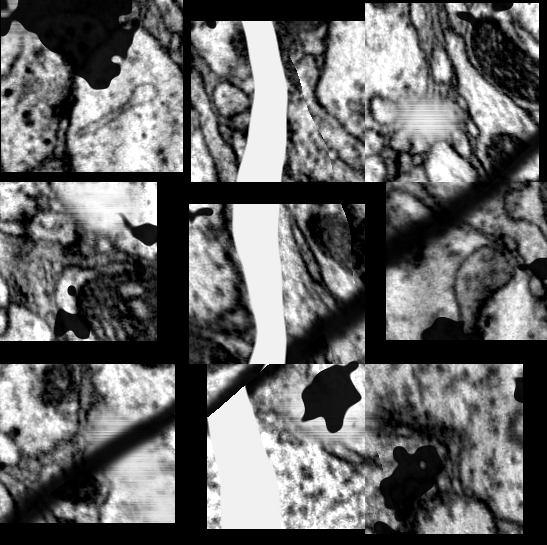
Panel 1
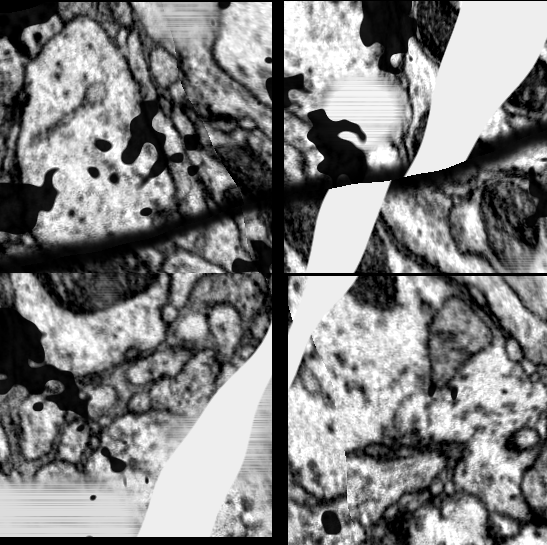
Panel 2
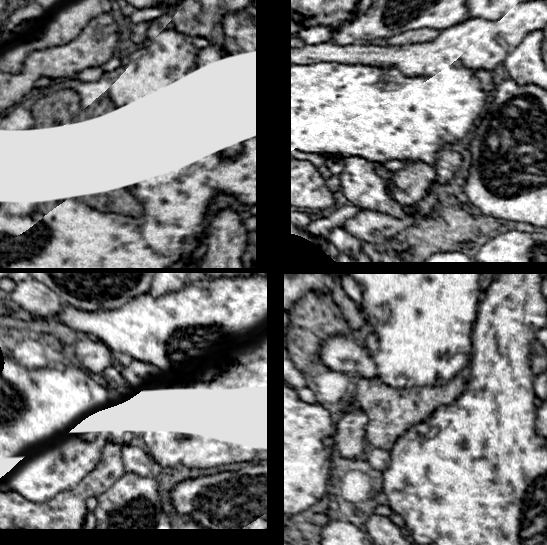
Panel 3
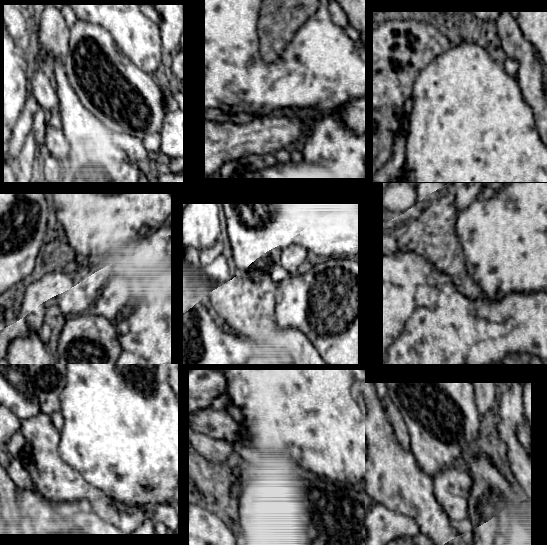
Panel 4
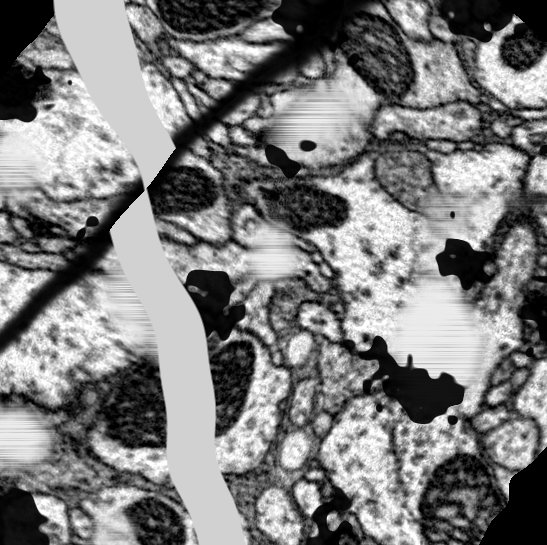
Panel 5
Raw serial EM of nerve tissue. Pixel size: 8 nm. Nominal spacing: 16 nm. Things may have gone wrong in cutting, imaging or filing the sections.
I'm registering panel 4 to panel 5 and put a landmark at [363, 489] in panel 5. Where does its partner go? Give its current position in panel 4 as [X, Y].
[149, 343]

